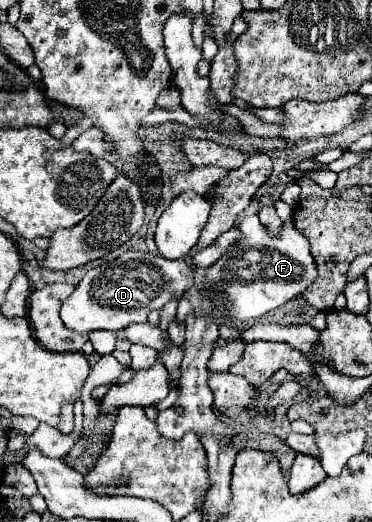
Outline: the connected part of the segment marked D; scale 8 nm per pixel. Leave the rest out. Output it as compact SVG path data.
M125 251L117 261L89 269L73 295L61 307L61 321L77 333L97 329L119 331L131 323L145 323L149 311L161 309L173 297L179 297L193 285L193 267L183 259L169 261L149 251Z

